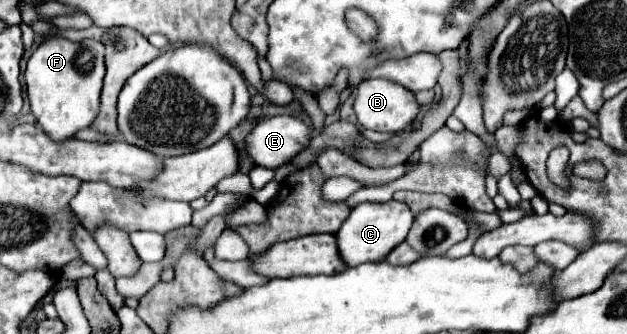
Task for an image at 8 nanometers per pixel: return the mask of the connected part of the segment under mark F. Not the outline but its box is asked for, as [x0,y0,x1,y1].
[24,37,104,141]

